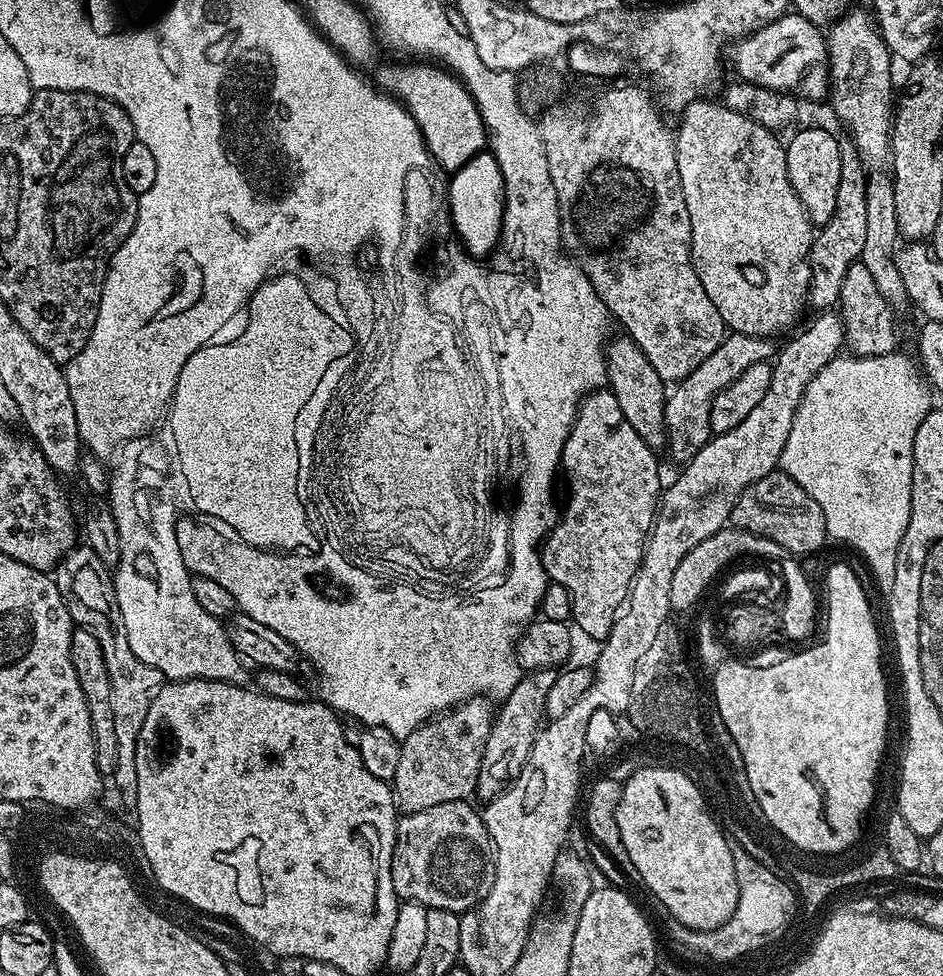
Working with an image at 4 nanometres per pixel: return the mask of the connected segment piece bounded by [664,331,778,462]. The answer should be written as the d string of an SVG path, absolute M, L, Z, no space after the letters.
M729 331L724 341L710 354L710 358L702 358L699 366L686 379L679 381L676 388L667 393L664 402L664 425L668 431L666 452L679 462L687 462L698 454L703 444L708 443L713 435L710 426L710 406L712 400L722 390L729 388L742 374L763 360L771 361L778 348L771 339L763 336L747 336L741 332Z

